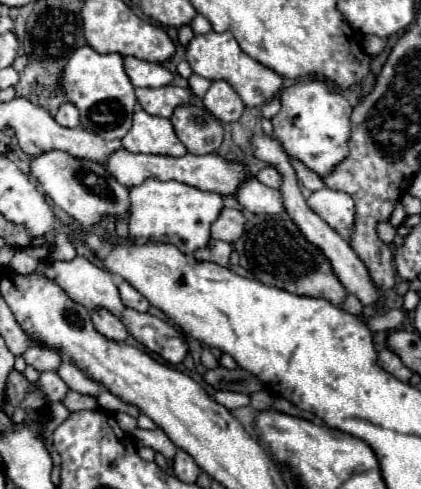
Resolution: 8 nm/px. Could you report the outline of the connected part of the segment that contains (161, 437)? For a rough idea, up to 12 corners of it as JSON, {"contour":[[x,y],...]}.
{"contour":[[161,428],[131,432],[137,446],[151,446],[171,460],[177,446]]}

